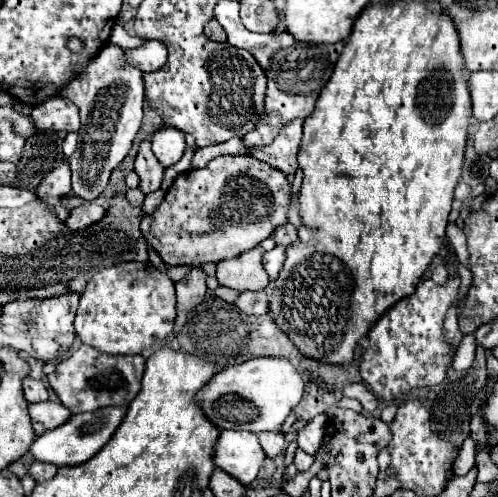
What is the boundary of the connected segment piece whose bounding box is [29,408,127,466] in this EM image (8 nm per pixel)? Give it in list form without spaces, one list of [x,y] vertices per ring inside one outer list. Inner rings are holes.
[[[103,408],[99,412],[75,414],[63,426],[43,432],[43,436],[37,436],[35,442],[31,444],[29,452],[39,462],[47,462],[47,464],[55,464],[55,466],[79,466],[79,464],[87,462],[91,456],[95,456],[107,444],[109,436],[117,430],[125,412],[127,412],[127,408]]]

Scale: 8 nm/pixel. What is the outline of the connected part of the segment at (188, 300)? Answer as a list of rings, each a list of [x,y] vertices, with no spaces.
[[[193,266],[191,272],[183,280],[175,282],[175,288],[177,288],[177,320],[175,320],[175,330],[171,336],[175,336],[181,330],[181,326],[185,324],[187,312],[201,304],[205,292],[207,292],[205,280],[207,280],[205,270],[201,266]]]

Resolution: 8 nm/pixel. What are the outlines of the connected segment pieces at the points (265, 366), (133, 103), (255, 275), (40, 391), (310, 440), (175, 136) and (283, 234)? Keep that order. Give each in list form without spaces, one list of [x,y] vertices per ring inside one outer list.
[[[259,356],[247,362],[227,366],[217,372],[197,394],[205,414],[219,428],[251,430],[251,432],[281,432],[285,418],[301,402],[305,380],[283,356]]]
[[[109,42],[87,66],[79,80],[73,80],[63,88],[63,96],[69,98],[81,114],[81,130],[75,154],[69,158],[73,174],[73,192],[85,200],[95,200],[105,190],[109,174],[127,156],[133,138],[143,118],[143,72],[127,60],[127,50]]]
[[[255,246],[237,258],[219,262],[215,274],[219,284],[235,288],[239,292],[263,290],[269,284],[267,272],[263,270],[263,252],[265,250],[261,246]]]
[[[27,376],[23,380],[23,392],[25,392],[25,398],[29,402],[43,402],[43,400],[49,400],[49,392],[45,388],[43,382],[39,380],[33,380],[31,376]]]
[[[317,416],[303,430],[299,430],[297,444],[299,444],[301,450],[305,450],[307,454],[315,454],[319,450],[319,444],[323,442],[325,422],[327,422],[327,416]]]
[[[163,128],[153,136],[153,154],[155,158],[167,168],[175,162],[181,160],[183,152],[185,152],[185,140],[183,140],[183,132],[177,128]]]
[[[287,222],[287,224],[283,224],[283,226],[279,228],[279,232],[273,232],[271,238],[273,238],[277,244],[281,244],[281,246],[291,246],[291,244],[297,242],[297,228]]]

